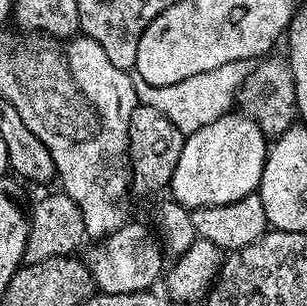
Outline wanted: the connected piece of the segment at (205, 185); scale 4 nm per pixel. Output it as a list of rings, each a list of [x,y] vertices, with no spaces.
[[[240,111],[227,112],[215,119],[215,123],[207,123],[207,127],[199,127],[199,131],[186,136],[179,163],[175,163],[171,197],[192,211],[235,203],[235,199],[257,193],[266,152],[267,138],[259,123]]]

